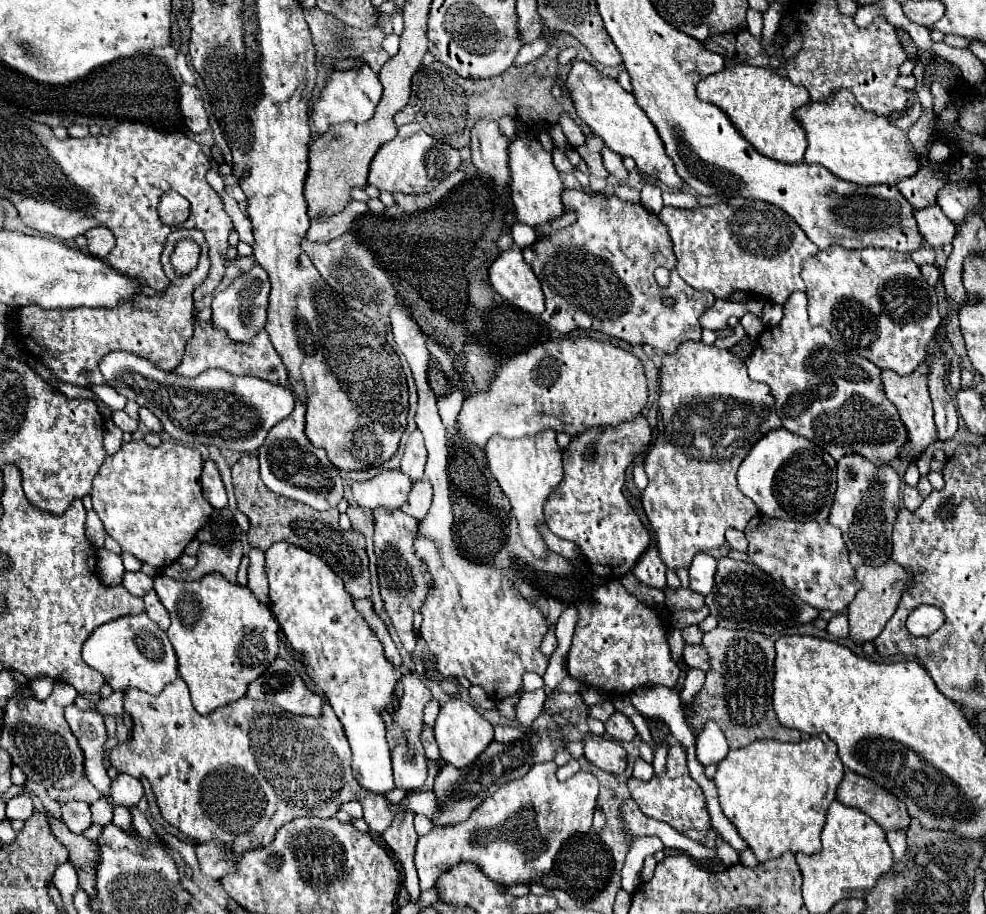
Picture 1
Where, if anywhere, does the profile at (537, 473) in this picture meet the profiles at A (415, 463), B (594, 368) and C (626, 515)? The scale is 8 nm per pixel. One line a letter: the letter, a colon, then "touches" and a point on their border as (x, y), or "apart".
A: apart
B: touches (519, 437)
C: touches (554, 487)

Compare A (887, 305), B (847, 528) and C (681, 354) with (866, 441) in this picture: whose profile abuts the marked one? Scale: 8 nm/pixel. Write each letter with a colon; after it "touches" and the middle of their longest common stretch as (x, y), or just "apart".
A: touches (833, 340)
B: touches (866, 458)
C: touches (769, 389)

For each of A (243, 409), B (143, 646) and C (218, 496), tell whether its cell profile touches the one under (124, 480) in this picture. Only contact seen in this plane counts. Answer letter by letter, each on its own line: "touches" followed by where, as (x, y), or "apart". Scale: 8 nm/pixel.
A: touches (181, 442)
B: apart
C: touches (201, 488)

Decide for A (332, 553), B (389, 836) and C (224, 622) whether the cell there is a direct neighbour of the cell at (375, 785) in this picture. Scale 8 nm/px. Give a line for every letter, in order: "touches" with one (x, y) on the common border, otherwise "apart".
A: touches (319, 557)
B: apart
C: touches (274, 616)

